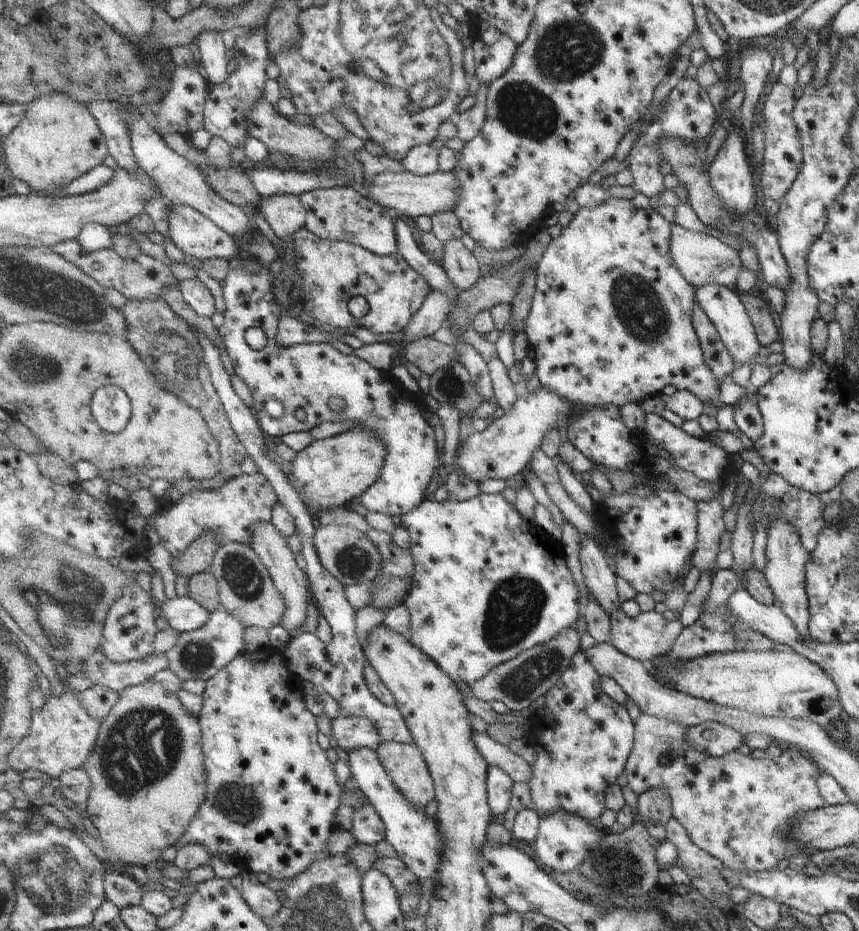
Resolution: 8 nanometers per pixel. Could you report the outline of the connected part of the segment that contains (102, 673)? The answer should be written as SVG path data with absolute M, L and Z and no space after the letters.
M97 650L88 661L85 661L85 666L83 666L83 670L85 670L84 678L118 693L124 688L143 684L143 682L151 680L157 672L163 672L167 669L169 669L167 651L153 652L145 660L141 658L141 660L135 660L135 662L117 664L111 662L102 650Z

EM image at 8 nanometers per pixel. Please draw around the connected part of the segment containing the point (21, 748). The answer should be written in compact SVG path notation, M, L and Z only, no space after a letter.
M57 665L55 671L63 685L63 693L60 696L50 695L41 709L32 710L32 733L9 754L9 766L13 770L25 772L34 769L50 779L58 779L69 770L82 769L97 748L97 738L100 737L101 730L101 722L91 718L91 714L79 700L79 693L69 689L68 668Z

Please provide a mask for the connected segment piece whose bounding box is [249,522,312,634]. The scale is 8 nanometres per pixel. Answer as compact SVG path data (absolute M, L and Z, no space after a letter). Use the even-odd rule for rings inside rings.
M263 522L261 526L255 524L253 540L249 546L252 546L253 550L256 550L257 554L260 555L261 560L268 567L269 574L272 575L273 582L276 583L277 590L285 596L285 602L288 603L288 613L285 614L284 621L280 625L289 634L297 634L301 628L304 628L305 620L307 620L307 608L312 602L308 574L299 568L295 554L288 544L288 539L277 530L273 522Z

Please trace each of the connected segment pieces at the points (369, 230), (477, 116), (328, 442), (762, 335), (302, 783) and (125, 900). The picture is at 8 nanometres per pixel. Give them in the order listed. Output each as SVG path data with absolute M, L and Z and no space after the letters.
M353 187L317 189L298 196L307 209L306 228L319 238L330 241L347 241L365 247L381 256L391 256L400 252L397 242L396 222L373 199L365 198Z
M479 84L474 96L477 102L467 112L460 114L456 122L459 132L458 138L463 140L465 144L481 134L485 120L487 120L488 86Z
M348 430L334 437L313 441L297 452L293 460L293 476L308 510L316 515L319 510L350 506L353 498L361 498L381 478L381 468L385 466L387 454L389 450L385 448L385 442L381 442L381 438L375 438L369 430Z
M734 287L732 289L743 305L745 314L752 324L760 346L768 346L771 342L779 340L780 335L777 333L771 314L769 313L771 307L765 297L751 296L746 292L737 291Z
M269 648L258 649L253 652L244 651L239 655L227 668L224 668L207 681L207 690L202 694L203 710L199 714L200 724L203 730L203 752L205 752L205 770L208 771L209 786L208 797L205 798L204 805L193 818L193 822L189 824L185 836L181 838L177 847L185 846L185 844L205 844L209 850L211 857L217 854L227 854L231 858L235 858L237 862L242 863L247 869L255 873L265 872L269 877L277 880L285 880L297 878L299 874L305 874L305 870L312 869L317 862L325 860L331 856L331 852L325 850L329 842L329 836L333 834L333 816L341 803L341 794L343 790L337 784L337 776L335 776L335 768L331 772L331 762L327 758L327 751L323 752L323 748L319 746L317 738L319 738L319 728L317 728L317 720L315 716L309 712L307 704L305 704L304 679L300 675L291 672L285 662L282 652Z
M108 872L104 882L108 900L113 901L120 909L143 904L147 888L134 880L130 874Z

